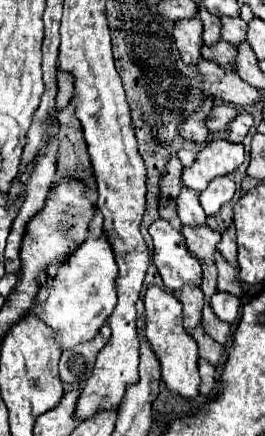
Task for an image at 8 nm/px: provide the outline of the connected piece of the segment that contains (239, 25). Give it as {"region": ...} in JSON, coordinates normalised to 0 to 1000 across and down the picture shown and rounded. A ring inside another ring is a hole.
{"region":[[[838,41],[838,92],[868,96],[875,106],[906,106],[928,92],[936,55],[913,41]]]}

